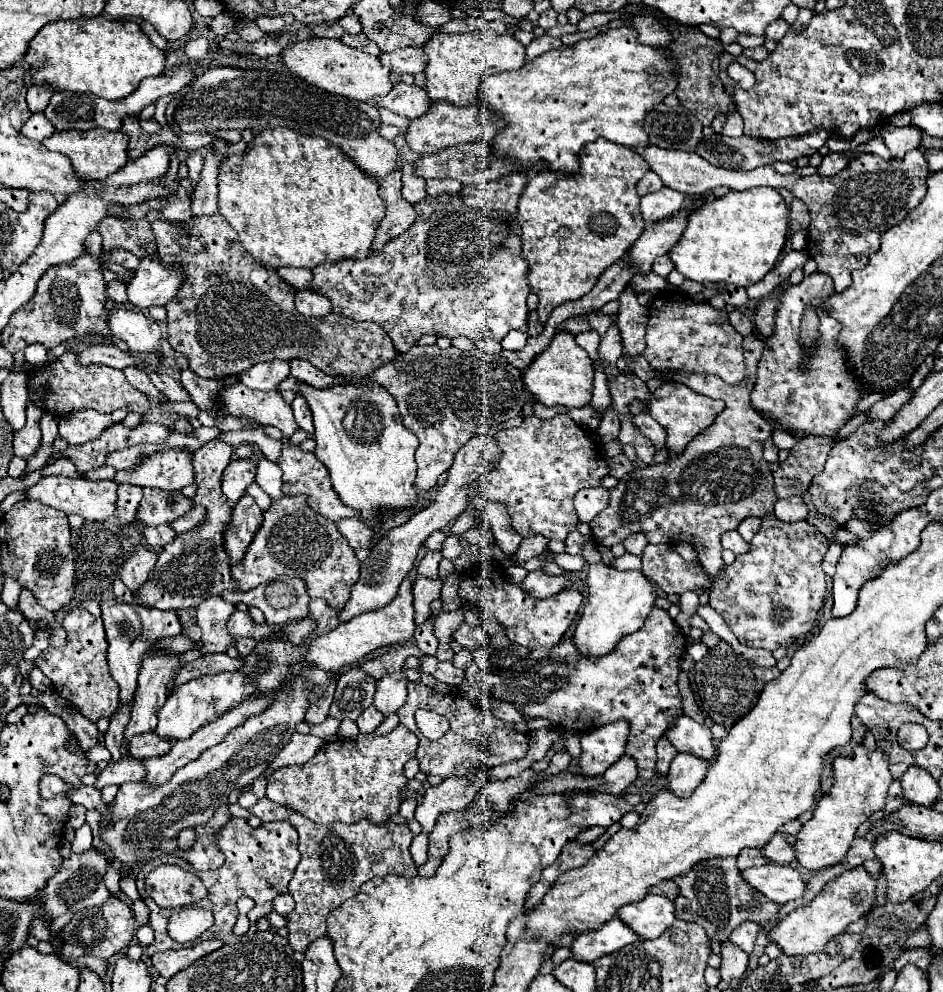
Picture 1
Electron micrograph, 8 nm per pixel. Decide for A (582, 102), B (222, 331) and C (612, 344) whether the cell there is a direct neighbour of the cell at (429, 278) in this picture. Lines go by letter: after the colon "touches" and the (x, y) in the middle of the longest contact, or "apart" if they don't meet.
A: touches (499, 178)
B: touches (371, 321)
C: apart

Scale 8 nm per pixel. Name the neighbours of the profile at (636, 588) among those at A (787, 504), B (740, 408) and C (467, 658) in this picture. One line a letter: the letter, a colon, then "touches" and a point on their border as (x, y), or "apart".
A: apart
B: touches (590, 532)
C: apart

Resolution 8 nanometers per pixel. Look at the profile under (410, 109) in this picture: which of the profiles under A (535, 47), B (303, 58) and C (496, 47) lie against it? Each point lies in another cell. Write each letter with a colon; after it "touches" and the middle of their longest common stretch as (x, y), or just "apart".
A: apart
B: touches (381, 95)
C: touches (427, 94)

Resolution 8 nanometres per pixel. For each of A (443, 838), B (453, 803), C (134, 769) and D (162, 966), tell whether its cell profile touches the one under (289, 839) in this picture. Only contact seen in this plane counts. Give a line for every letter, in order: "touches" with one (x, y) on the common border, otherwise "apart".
A: apart
B: apart
C: apart
D: touches (212, 939)

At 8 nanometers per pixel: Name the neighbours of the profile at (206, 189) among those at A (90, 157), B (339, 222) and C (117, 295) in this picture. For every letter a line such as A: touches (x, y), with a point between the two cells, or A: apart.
A: apart
B: touches (216, 184)
C: apart

